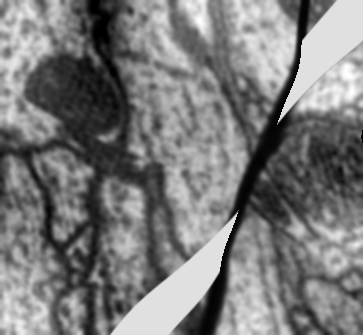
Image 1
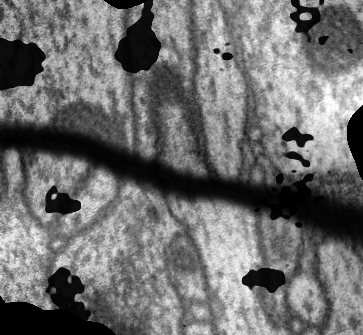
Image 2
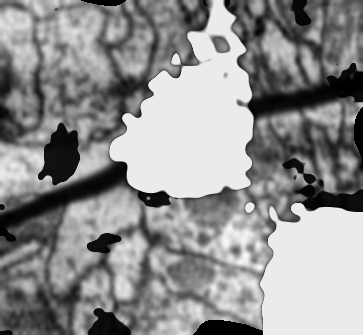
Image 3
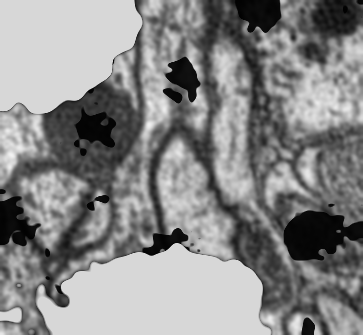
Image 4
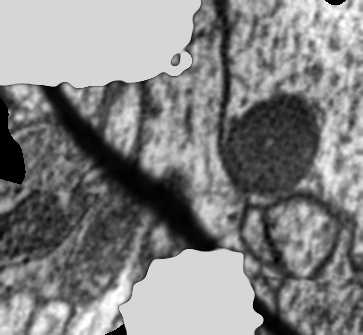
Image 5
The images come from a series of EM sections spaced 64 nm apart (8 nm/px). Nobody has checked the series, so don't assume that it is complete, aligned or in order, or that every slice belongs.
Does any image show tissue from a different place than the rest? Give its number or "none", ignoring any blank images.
3

